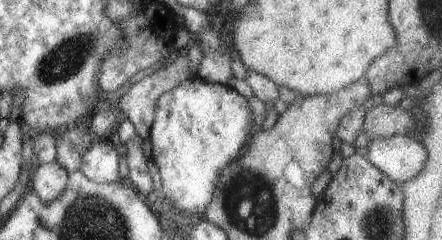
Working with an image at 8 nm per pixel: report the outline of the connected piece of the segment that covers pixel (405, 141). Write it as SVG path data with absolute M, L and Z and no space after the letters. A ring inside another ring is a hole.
M409 135L370 138L365 158L395 184L414 176L424 160L426 150Z

